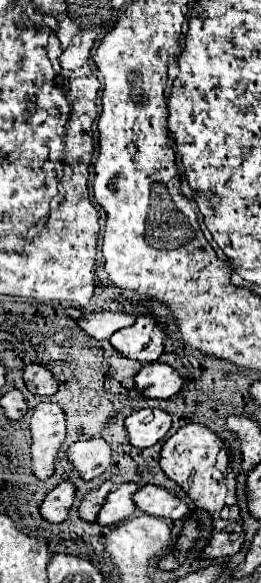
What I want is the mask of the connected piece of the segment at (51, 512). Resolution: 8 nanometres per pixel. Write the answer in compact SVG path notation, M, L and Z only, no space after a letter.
M66 479L46 495L44 503L40 505L40 513L50 523L62 523L68 517L74 499L76 499L76 485L74 481Z

